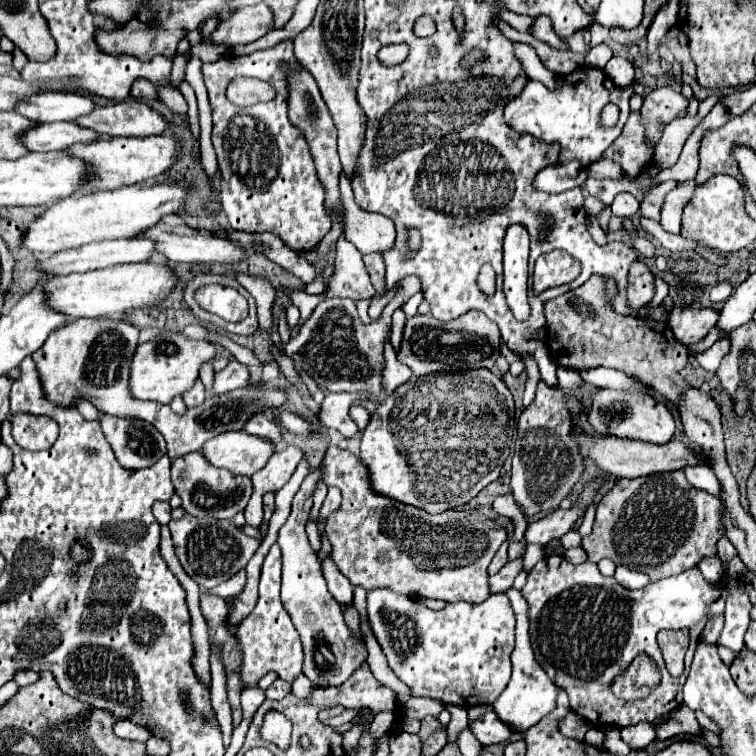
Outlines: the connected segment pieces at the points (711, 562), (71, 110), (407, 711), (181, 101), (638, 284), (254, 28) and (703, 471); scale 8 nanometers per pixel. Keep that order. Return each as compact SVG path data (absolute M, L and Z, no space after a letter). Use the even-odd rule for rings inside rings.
M703 558L699 562L699 570L705 574L709 580L719 580L723 574L723 564L719 558Z
M43 92L21 102L15 108L15 112L39 122L59 122L59 120L71 122L83 114L91 114L91 110L97 110L97 108L99 106L89 96L83 96L83 94ZM31 112L37 112L37 114L31 114Z
M414 697L404 706L404 715L409 719L423 720L426 716L438 716L445 704L429 698Z
M165 82L165 84L159 84L155 86L159 90L159 98L177 114L185 114L187 112L187 102L185 98L181 96L179 88L175 88L171 82Z
M637 262L631 268L627 298L631 304L632 314L637 314L641 306L645 306L653 298L653 276L643 262Z
M265 4L245 6L235 10L227 20L221 20L205 42L215 46L249 44L265 36L273 28L273 14Z
M687 466L687 470L683 470L689 484L693 484L695 488L701 488L713 496L719 496L719 480L715 478L713 470L709 466Z

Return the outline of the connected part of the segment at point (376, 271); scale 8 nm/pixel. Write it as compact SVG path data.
M379 252L367 254L367 256L363 256L363 262L365 262L365 268L371 276L371 284L373 284L375 292L385 294L385 262L383 262L383 256Z

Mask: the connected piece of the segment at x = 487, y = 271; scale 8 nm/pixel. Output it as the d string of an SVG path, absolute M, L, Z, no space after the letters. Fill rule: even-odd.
M489 264L483 265L479 272L479 290L486 295L495 292L495 272Z

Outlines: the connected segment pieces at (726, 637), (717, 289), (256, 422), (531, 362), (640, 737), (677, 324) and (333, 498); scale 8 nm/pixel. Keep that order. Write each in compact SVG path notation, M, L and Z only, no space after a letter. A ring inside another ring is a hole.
M731 592L725 608L725 626L717 644L723 644L735 652L743 648L743 636L751 620L751 608L753 606L745 592Z
M723 281L715 285L710 290L710 299L714 302L726 301L727 298L729 298L731 292L732 292L732 286L730 282Z
M255 414L247 420L247 426L243 426L243 430L247 434L257 434L263 436L267 440L271 440L273 444L277 444L281 440L281 428L277 426L277 422L273 422L271 418L267 418L265 414Z
M525 358L525 372L527 372L527 382L525 382L523 406L529 406L533 402L535 388L539 384L539 368L535 366L535 358Z
M641 722L641 724L635 724L635 726L621 728L621 738L623 738L623 742L629 744L629 748L637 750L637 748L649 746L649 742L653 742L657 736L655 736L653 724Z
M675 308L669 326L675 338L683 344L701 342L719 318L717 308Z
M329 488L329 494L327 494L327 498L325 498L325 502L323 502L321 510L319 510L319 518L327 520L335 510L339 510L339 506L341 506L341 492L339 492L339 488Z

